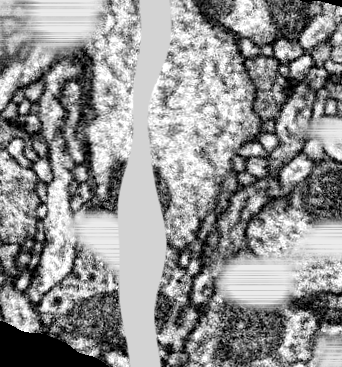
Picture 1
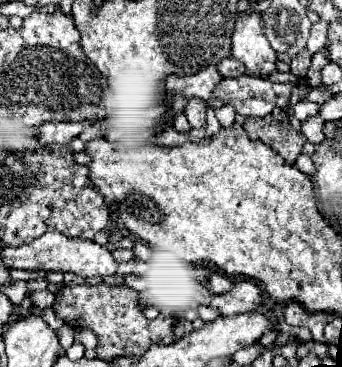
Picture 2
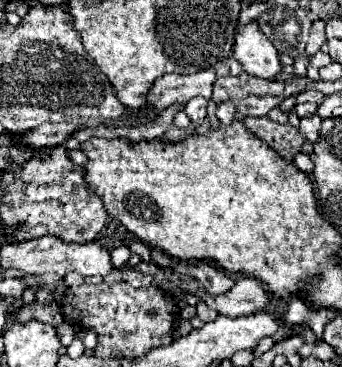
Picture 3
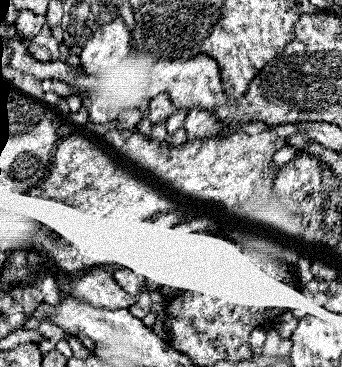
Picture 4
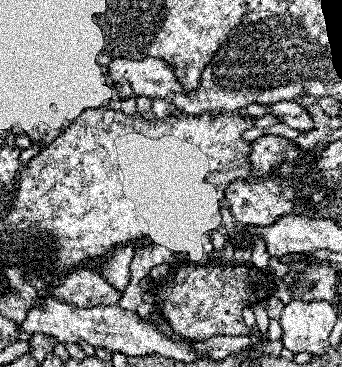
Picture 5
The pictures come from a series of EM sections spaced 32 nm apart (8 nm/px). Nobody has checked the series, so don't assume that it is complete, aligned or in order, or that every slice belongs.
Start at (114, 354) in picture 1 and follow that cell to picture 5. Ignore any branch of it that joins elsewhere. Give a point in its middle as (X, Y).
(336, 153)

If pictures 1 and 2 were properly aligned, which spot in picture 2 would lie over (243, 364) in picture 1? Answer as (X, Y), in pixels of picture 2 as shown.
(5, 72)

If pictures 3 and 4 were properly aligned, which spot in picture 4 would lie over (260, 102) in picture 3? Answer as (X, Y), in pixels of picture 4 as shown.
(95, 105)

